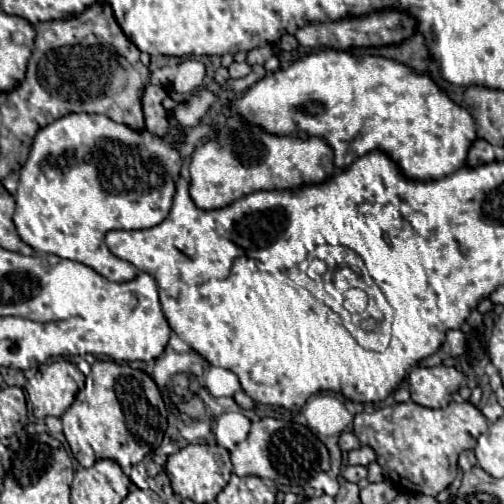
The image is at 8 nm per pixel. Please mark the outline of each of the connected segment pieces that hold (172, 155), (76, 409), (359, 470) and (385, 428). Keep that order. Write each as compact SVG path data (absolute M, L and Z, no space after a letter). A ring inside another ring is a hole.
M71 113L43 127L35 135L29 159L21 169L19 187L15 195L17 207L15 207L13 223L19 237L39 253L49 253L63 259L79 261L95 269L99 275L107 277L109 281L131 281L137 275L135 265L115 257L107 249L105 233L111 229L149 229L159 225L171 209L175 181L179 173L181 173L179 153L175 151L175 145L171 145L169 141L155 137L149 131L137 133L127 125L111 121L105 115ZM113 141L119 143L121 161L117 161L115 157L117 143Z
M95 361L95 365L91 366L91 372L85 379L85 386L77 393L75 403L61 417L63 433L69 443L71 453L83 467L91 467L97 459L113 459L125 469L125 473L129 473L127 469L131 469L149 453L149 447L141 445L127 431L123 407L119 403L121 401L119 397L137 397L137 395L141 397L145 395L151 407L165 407L155 381L147 373L139 369L131 369L129 365L115 363L115 361Z
M349 465L349 467L345 467L343 477L351 483L361 483L361 481L367 479L367 467L351 467Z
M407 401L355 415L355 435L377 453L377 463L389 473L393 485L403 493L433 497L451 485L457 475L459 453L473 449L483 431L487 431L487 421L469 401L451 401L443 409L427 409Z

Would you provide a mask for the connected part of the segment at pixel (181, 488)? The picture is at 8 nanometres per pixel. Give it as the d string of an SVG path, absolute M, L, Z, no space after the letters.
M195 443L183 447L181 451L169 455L169 461L165 465L173 491L195 503L215 501L219 491L225 487L225 481L226 484L228 482L225 474L232 474L232 468L230 452L219 445L207 445L207 443Z

